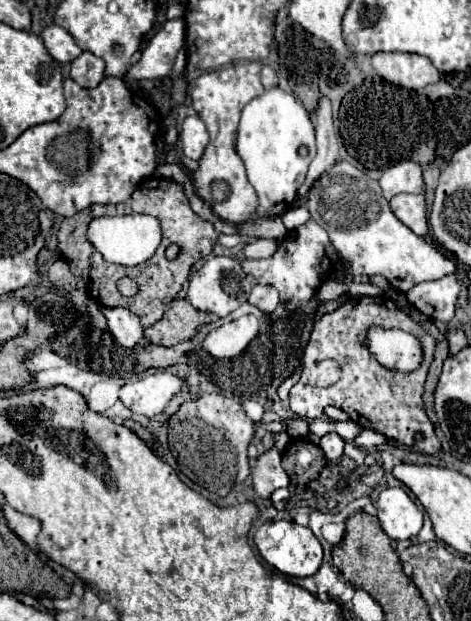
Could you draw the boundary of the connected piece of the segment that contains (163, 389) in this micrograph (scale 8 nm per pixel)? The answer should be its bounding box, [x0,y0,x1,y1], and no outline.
[119,370,187,416]

